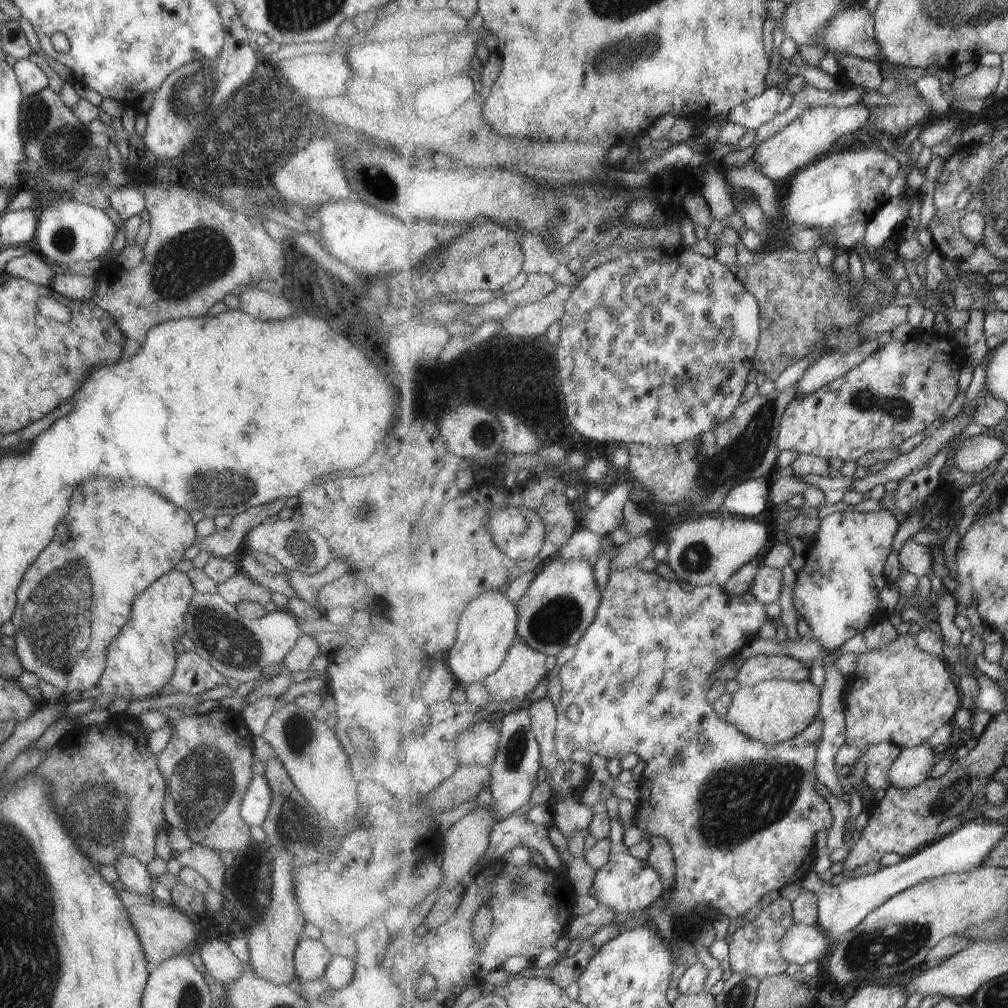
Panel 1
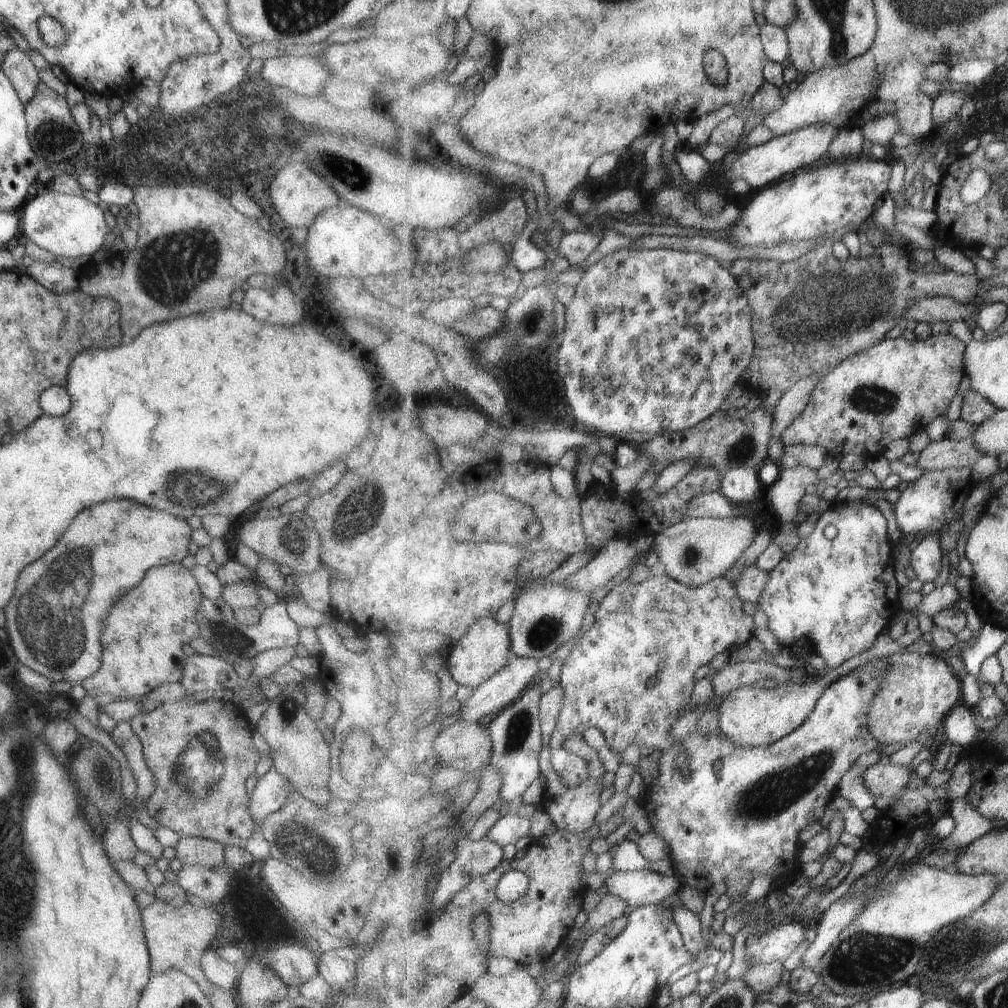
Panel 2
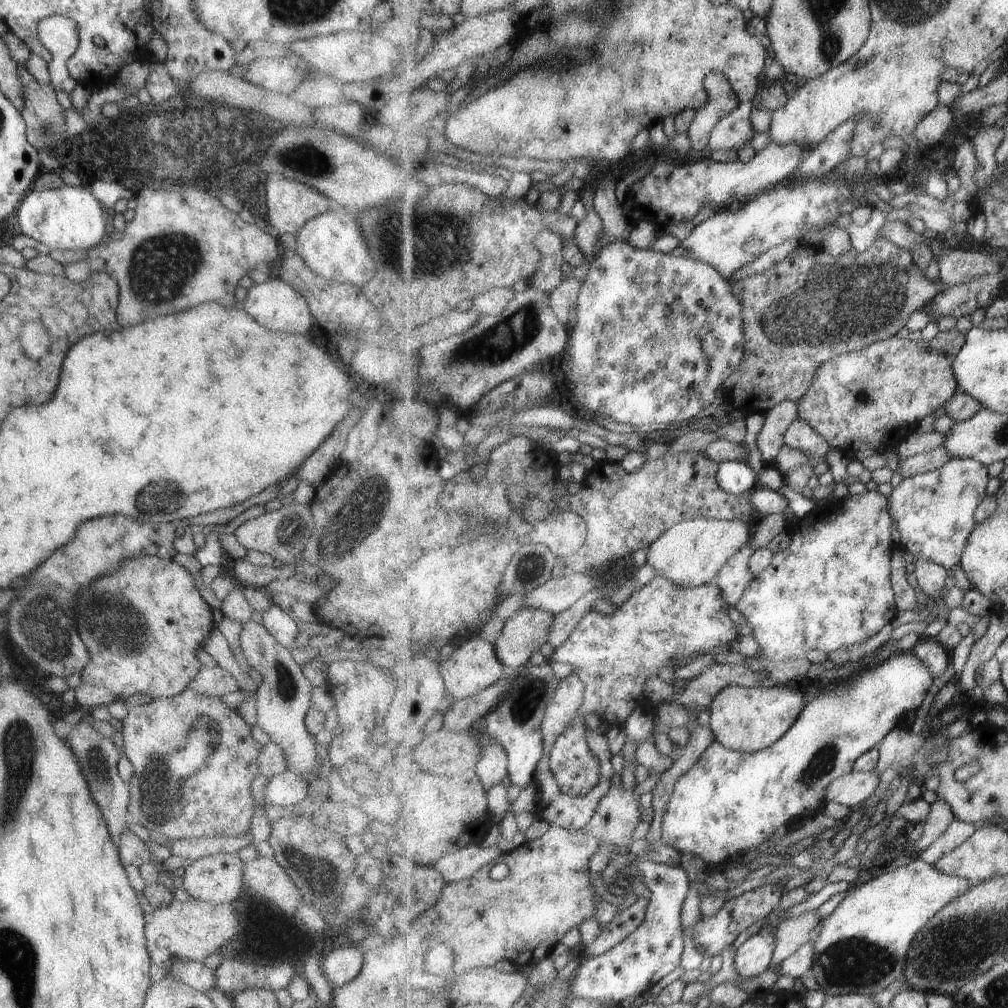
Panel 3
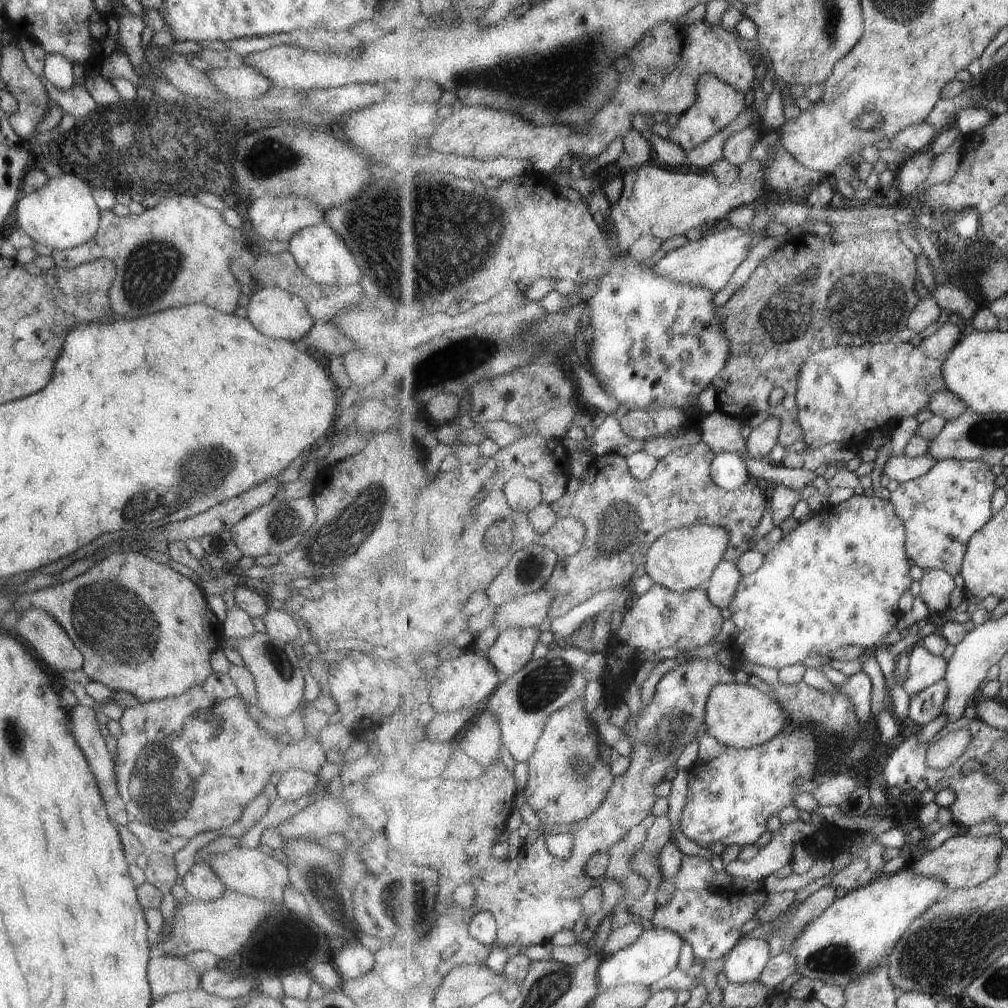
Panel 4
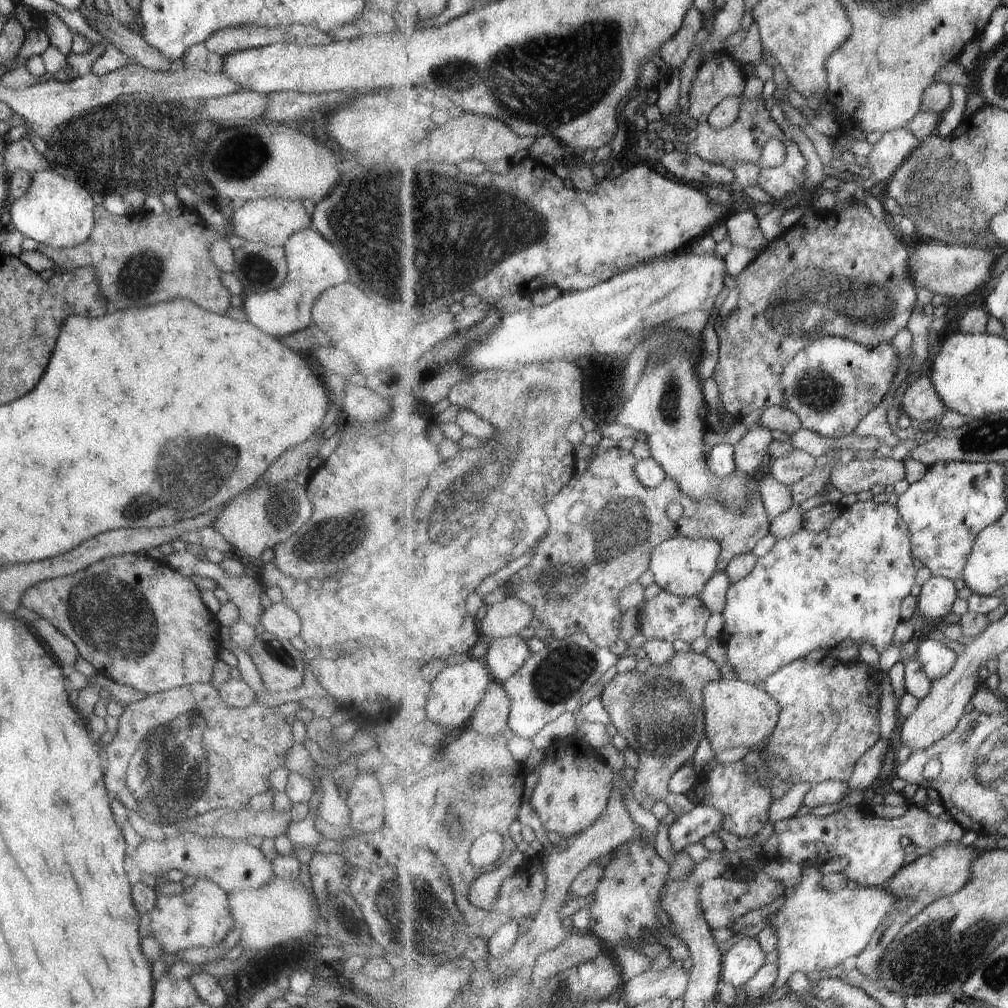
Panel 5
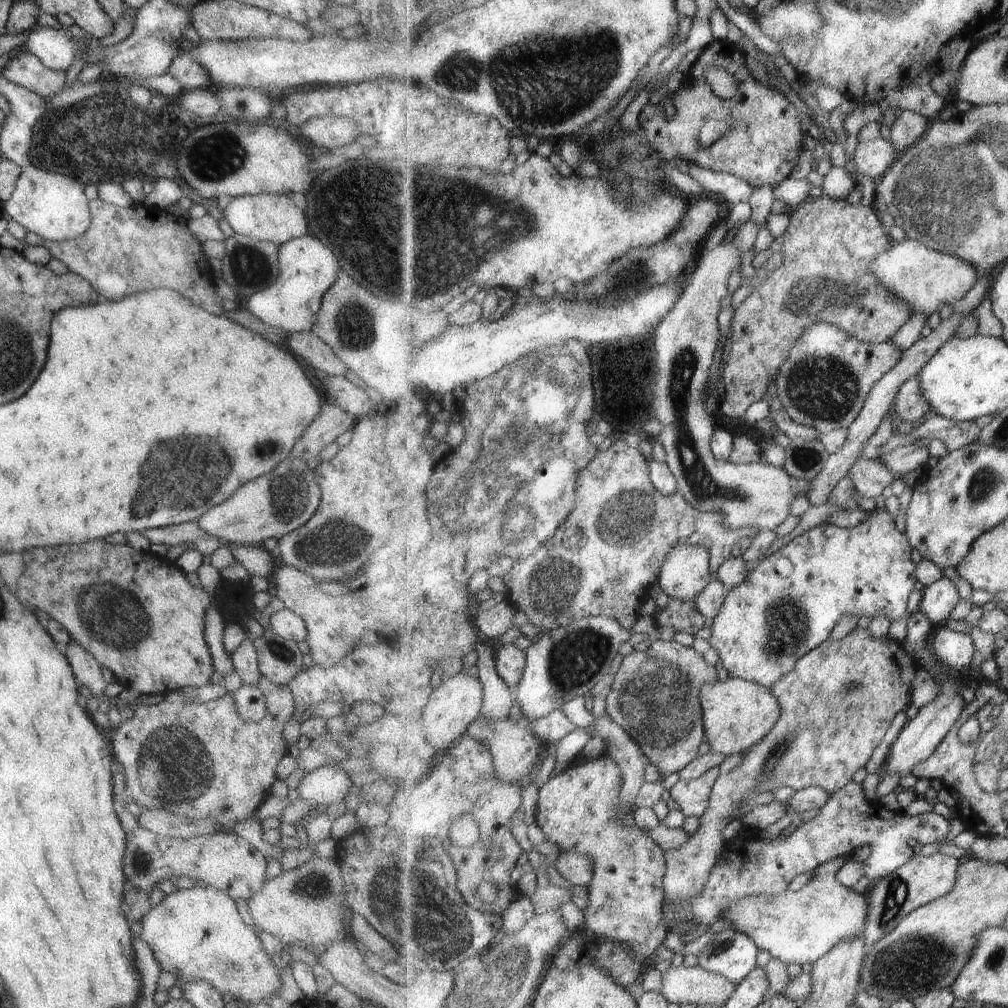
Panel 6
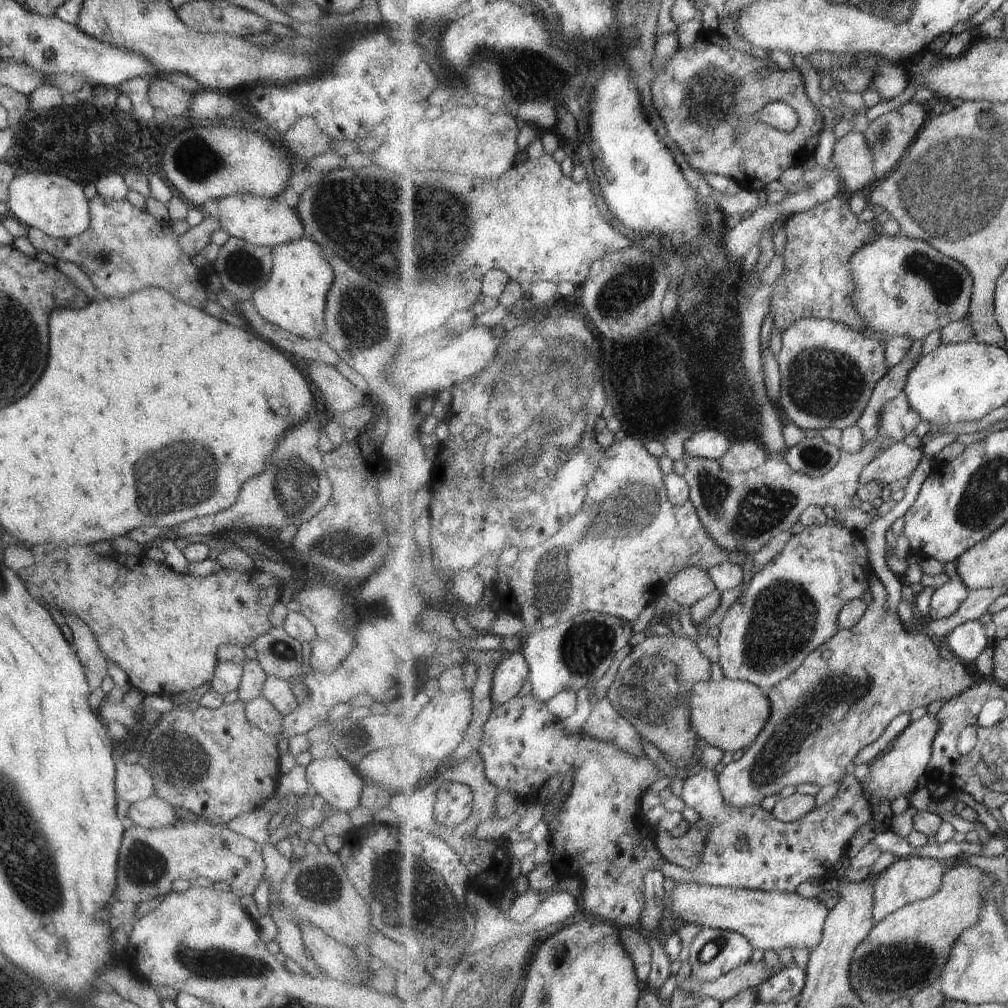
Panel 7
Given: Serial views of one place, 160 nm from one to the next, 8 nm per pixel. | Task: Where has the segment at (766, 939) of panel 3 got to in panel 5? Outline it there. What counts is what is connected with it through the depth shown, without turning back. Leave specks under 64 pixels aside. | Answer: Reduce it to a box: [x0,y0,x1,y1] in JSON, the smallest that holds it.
[721,937,766,988]

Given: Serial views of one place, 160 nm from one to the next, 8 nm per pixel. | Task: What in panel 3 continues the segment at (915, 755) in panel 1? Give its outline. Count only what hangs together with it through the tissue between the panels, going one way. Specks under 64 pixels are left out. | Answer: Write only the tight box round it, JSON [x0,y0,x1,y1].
[826,772,879,807]

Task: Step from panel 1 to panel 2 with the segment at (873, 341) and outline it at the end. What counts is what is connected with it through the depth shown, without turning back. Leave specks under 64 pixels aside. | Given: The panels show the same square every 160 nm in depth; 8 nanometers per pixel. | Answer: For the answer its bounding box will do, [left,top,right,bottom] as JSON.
[768,378,820,464]

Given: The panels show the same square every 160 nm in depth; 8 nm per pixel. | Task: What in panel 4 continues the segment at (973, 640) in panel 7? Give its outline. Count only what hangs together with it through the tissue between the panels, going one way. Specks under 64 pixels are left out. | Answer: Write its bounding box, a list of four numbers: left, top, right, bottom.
[901,643,948,696]

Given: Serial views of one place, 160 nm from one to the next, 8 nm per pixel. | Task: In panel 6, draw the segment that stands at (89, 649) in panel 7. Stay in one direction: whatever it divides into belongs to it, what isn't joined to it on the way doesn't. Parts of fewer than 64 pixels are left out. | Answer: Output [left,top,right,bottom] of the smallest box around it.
[65,641,107,697]

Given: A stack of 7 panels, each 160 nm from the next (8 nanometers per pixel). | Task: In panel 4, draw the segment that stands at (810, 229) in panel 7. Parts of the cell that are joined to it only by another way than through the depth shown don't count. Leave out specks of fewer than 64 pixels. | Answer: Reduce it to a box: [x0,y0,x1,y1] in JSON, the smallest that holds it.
[712,230,921,447]

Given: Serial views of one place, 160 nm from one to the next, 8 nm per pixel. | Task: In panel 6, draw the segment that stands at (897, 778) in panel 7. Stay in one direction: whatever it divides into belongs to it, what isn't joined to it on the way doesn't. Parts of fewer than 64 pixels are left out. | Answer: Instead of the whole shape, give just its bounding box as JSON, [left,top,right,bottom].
[882,674,966,777]

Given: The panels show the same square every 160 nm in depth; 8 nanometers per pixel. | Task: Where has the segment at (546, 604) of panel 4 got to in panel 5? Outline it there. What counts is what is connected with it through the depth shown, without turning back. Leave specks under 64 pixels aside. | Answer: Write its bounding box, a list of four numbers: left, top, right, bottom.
[478,596,534,639]

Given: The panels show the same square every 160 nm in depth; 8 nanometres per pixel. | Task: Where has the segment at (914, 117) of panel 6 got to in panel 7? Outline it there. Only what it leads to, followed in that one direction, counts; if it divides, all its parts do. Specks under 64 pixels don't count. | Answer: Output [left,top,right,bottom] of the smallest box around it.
[865,101,930,180]

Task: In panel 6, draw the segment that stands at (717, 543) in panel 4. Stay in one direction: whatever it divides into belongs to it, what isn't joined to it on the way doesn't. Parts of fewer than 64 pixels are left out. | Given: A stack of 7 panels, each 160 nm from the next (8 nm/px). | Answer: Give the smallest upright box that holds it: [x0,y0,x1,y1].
[658,545,713,601]

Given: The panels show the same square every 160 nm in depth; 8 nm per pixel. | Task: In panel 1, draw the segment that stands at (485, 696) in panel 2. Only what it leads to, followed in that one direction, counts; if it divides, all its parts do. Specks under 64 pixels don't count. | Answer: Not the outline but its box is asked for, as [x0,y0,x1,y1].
[483,638,549,701]

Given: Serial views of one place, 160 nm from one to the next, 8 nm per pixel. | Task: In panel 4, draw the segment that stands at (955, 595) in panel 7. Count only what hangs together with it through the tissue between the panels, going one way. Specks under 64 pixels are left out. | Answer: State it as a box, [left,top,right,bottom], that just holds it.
[920,569,955,619]

